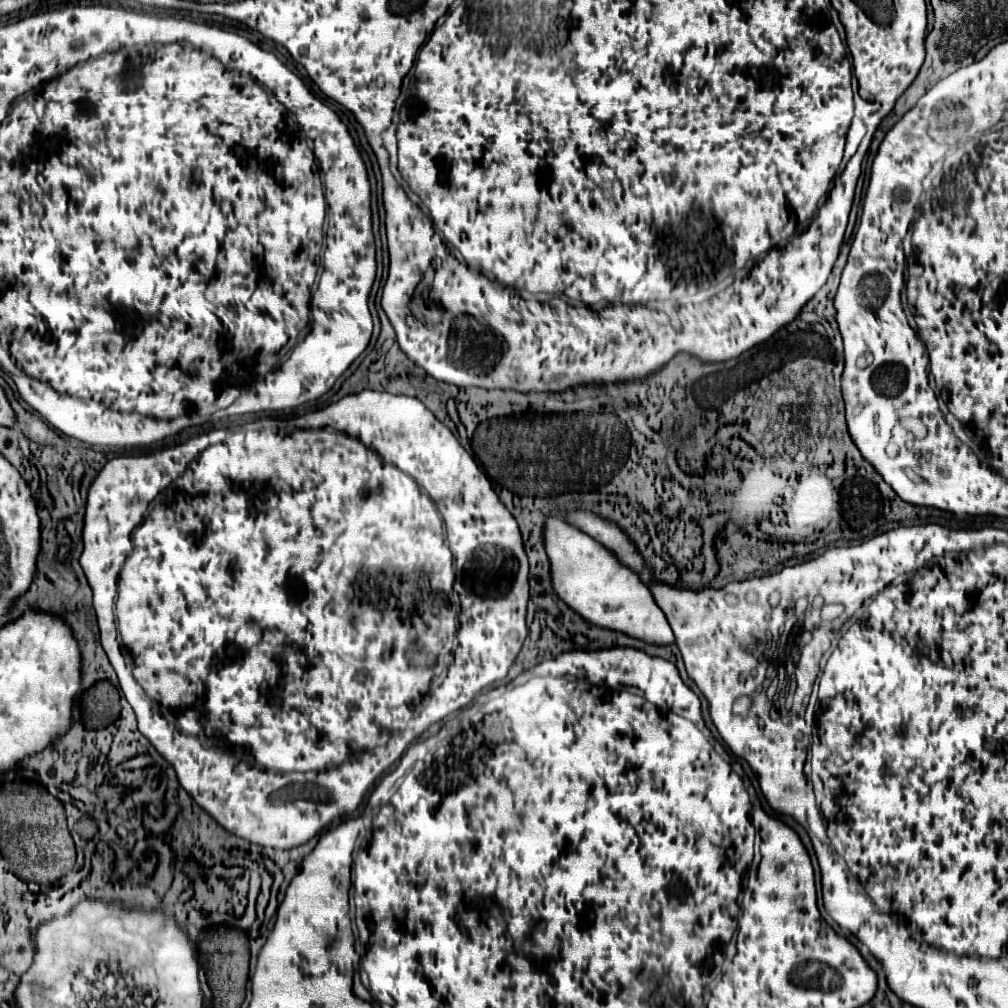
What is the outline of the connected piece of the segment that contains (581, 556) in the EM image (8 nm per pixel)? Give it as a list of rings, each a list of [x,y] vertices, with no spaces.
[[[552,513],[546,521],[546,553],[552,563],[554,591],[586,621],[628,633],[646,643],[668,645],[674,643],[674,633],[662,609],[656,605],[652,591],[638,579],[630,567],[626,567],[614,551],[608,551],[602,543],[568,525],[558,513]]]

